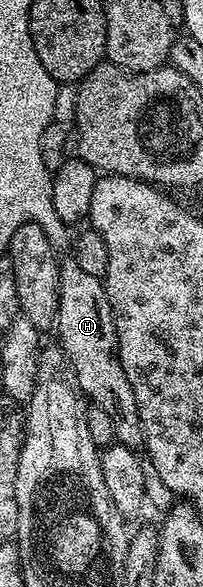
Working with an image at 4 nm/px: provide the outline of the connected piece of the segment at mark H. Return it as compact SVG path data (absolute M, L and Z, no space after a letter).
M72 256L60 262L60 311L56 313L55 325L60 326L60 342L76 373L74 382L81 395L110 416L110 424L114 424L116 433L115 441L119 445L143 447L142 420L134 400L134 388L130 388L130 380L126 380L126 372L122 368L108 293L101 278L90 276L90 272L78 268Z

